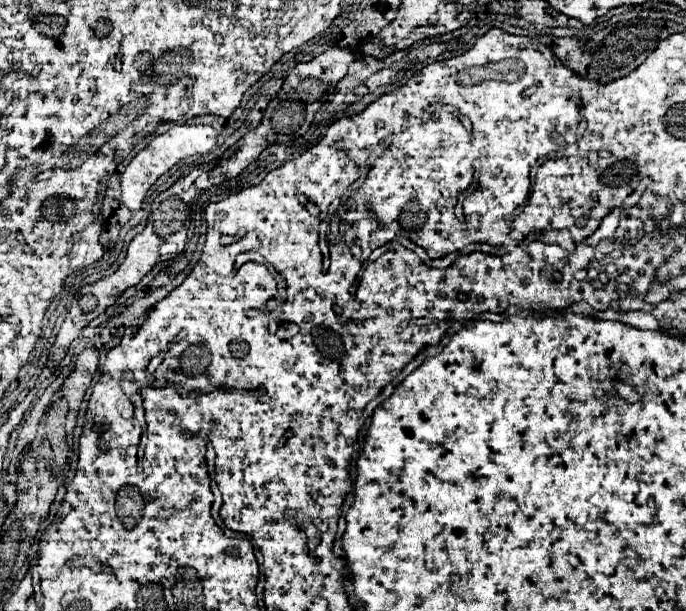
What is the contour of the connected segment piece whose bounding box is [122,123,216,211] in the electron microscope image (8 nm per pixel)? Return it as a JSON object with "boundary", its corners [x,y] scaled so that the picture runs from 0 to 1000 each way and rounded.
{"boundary":[[[251,205],[242,218],[227,221],[219,237],[198,250],[198,257],[187,267],[184,280],[178,283],[178,332],[191,345],[201,345],[207,339],[207,326],[219,303],[245,277],[251,277],[259,264],[277,254],[303,250],[315,234],[315,214],[303,205]]]}

